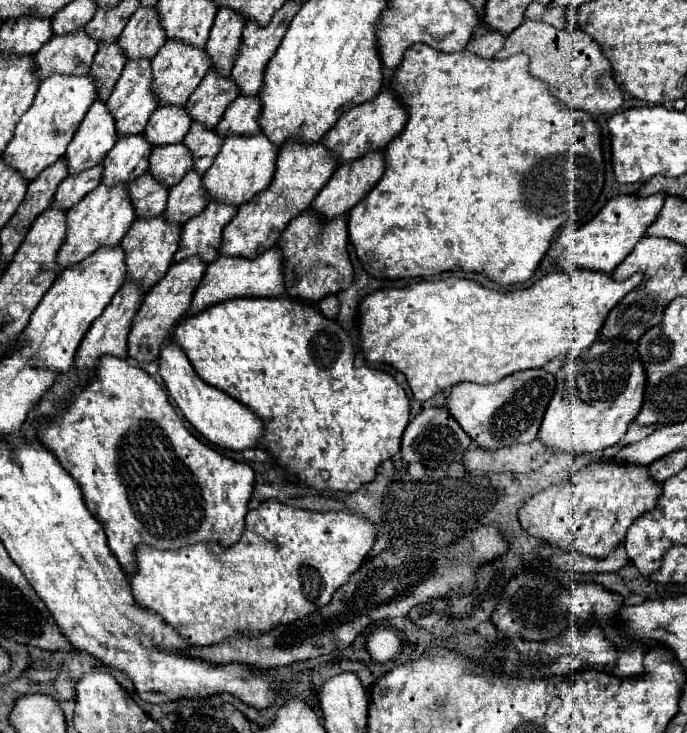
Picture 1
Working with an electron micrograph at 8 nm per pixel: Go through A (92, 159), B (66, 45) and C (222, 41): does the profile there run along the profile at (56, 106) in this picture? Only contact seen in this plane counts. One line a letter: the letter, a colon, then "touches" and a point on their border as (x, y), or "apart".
A: touches (79, 126)
B: touches (66, 74)
C: apart

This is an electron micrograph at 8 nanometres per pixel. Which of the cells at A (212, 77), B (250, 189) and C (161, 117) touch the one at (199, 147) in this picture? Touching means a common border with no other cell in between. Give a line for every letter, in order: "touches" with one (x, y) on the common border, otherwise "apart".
A: touches (203, 124)
B: touches (214, 157)
C: touches (188, 130)

